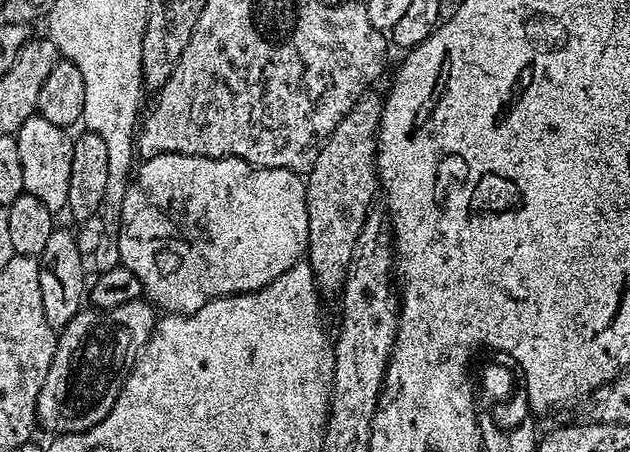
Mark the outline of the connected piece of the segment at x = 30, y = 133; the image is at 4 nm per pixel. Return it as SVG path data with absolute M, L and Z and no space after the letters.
M35 115L19 127L16 136L20 147L20 167L24 167L25 192L36 195L50 213L61 214L68 203L68 179L72 175L74 143L71 134L56 127L56 123L48 123L48 119Z

